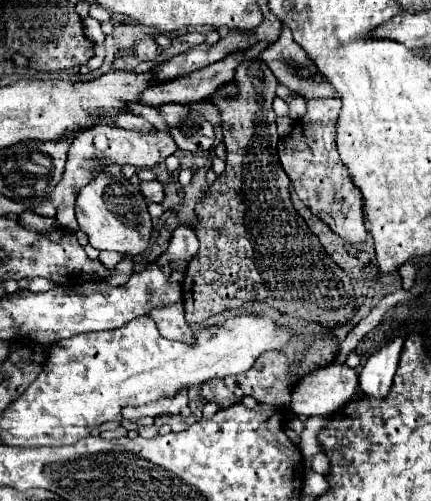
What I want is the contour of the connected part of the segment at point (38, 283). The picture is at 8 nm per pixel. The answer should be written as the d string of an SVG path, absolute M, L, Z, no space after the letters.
M32 277L32 279L28 279L28 289L30 291L48 291L52 287L54 287L54 283L50 279L44 279L44 277Z

